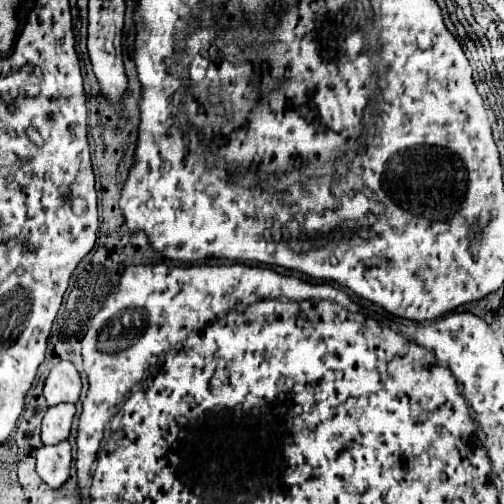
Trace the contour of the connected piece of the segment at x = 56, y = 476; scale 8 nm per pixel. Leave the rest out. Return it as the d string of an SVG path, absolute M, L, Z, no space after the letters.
M60 442L56 446L42 446L38 450L36 472L50 488L60 488L68 480L70 460L72 458L68 442Z

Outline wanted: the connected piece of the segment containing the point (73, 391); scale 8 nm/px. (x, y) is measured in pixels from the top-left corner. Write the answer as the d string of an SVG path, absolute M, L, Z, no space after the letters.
M58 362L46 382L44 382L44 398L48 402L48 406L56 406L62 402L72 402L76 404L80 398L80 390L82 390L82 382L80 382L80 374L74 368L72 362Z

